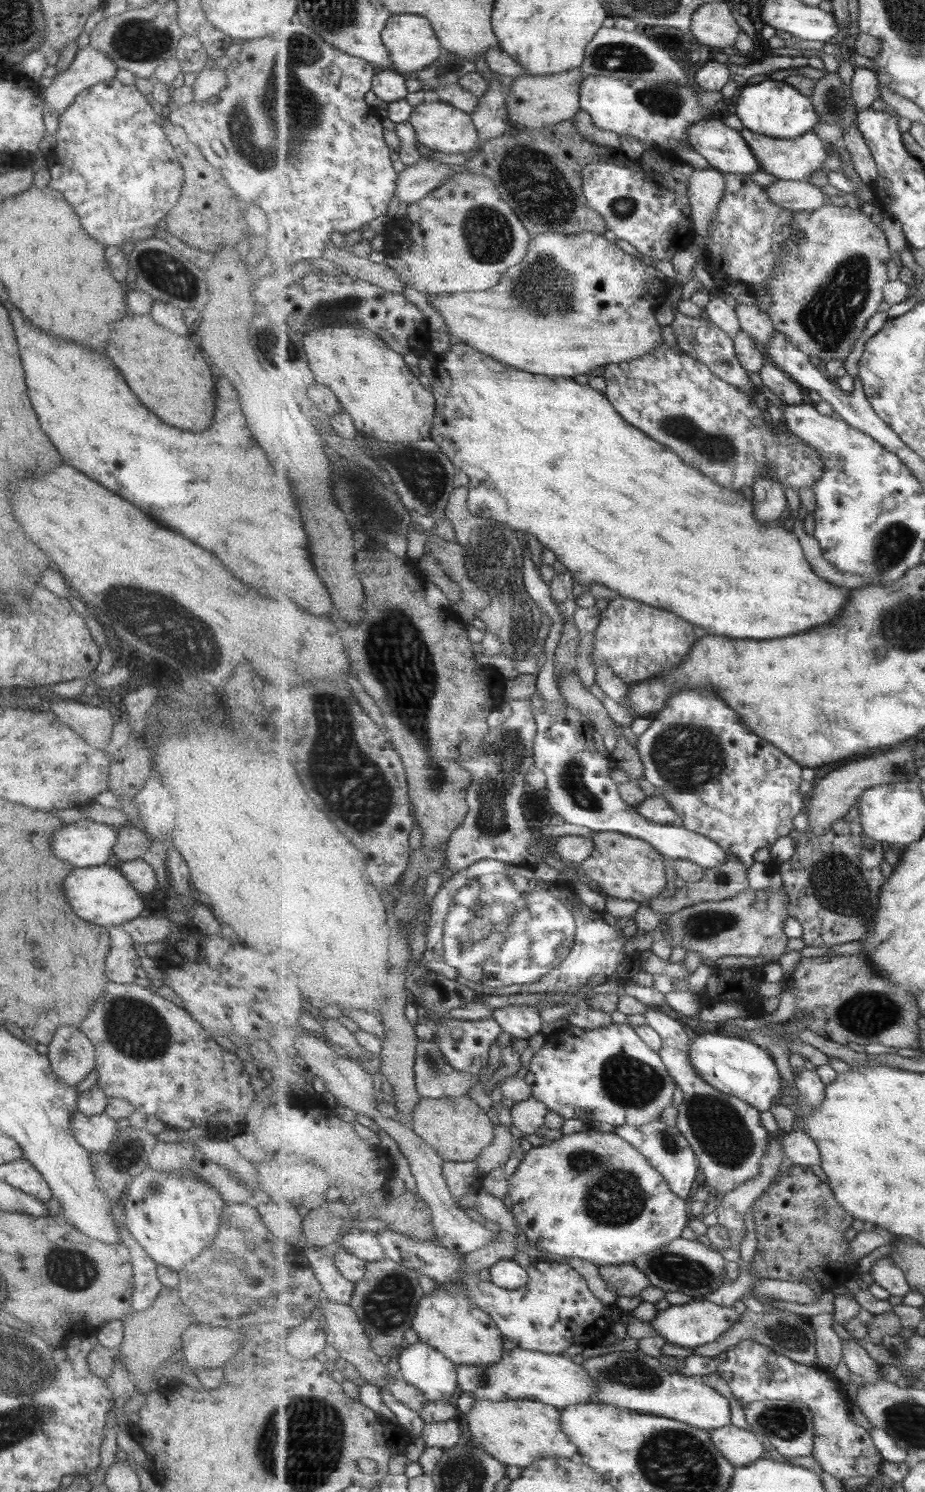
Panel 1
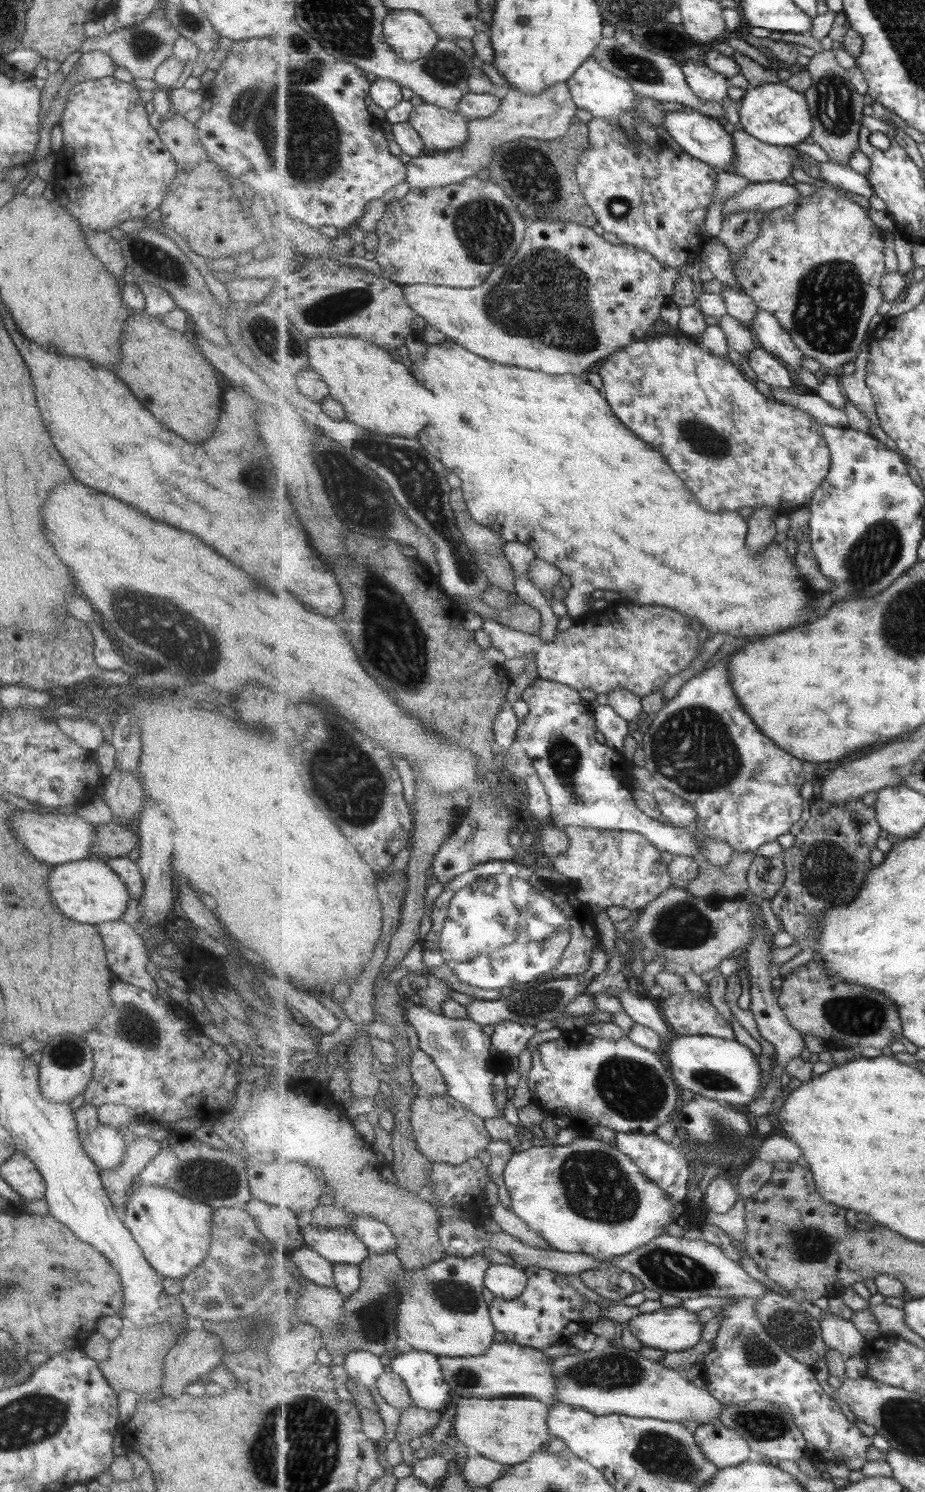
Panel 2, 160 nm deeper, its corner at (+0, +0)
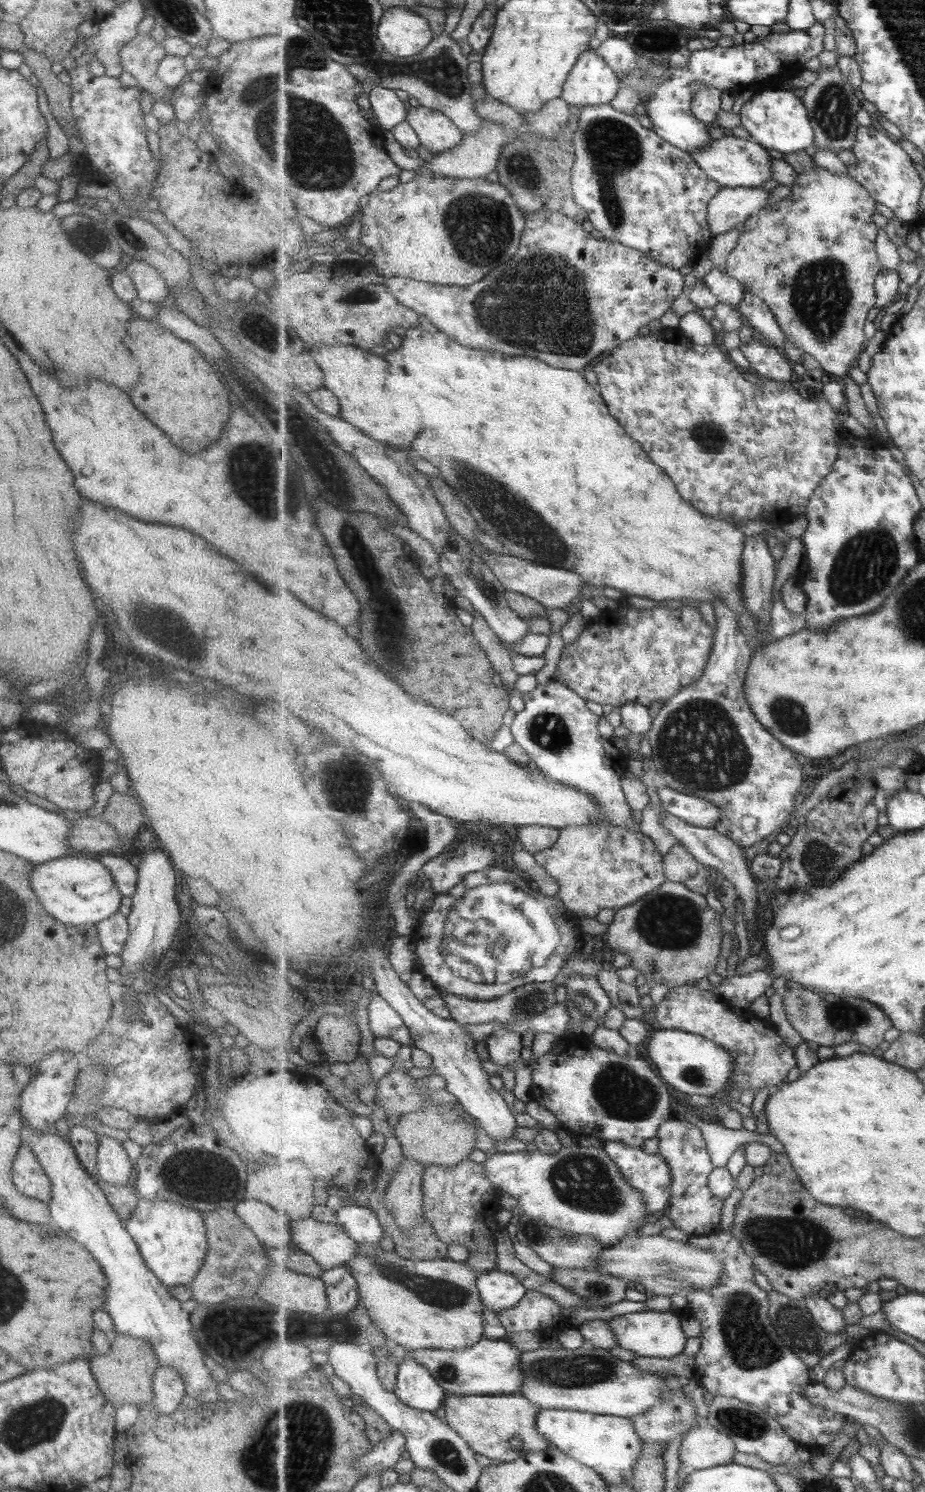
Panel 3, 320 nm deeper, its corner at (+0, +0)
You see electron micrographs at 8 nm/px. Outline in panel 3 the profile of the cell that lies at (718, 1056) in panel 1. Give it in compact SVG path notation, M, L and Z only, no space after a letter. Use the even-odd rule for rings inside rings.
M659 1029L652 1032L646 1051L651 1064L655 1064L662 1079L671 1087L685 1093L706 1097L726 1091L732 1082L734 1058L731 1053L712 1040L690 1032Z

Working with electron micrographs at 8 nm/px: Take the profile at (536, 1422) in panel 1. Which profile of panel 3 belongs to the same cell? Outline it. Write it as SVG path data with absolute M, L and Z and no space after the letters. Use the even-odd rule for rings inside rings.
M522 1393L512 1395L449 1395L444 1402L445 1421L479 1454L499 1462L513 1462L527 1453L551 1448L536 1427L540 1408Z

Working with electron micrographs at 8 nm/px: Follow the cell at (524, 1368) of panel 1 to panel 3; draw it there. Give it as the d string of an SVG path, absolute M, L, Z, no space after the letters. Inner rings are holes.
M483 1337L477 1344L464 1349L428 1348L410 1351L412 1357L426 1366L433 1378L449 1395L512 1395L520 1392L524 1374L520 1365L521 1350L508 1340Z

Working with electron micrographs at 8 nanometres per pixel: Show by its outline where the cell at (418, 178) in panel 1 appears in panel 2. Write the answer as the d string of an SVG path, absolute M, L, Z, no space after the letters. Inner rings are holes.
M567 82L556 84L539 96L523 94L518 88L510 87L508 93L502 98L499 112L488 119L469 120L470 135L464 145L444 152L423 154L417 158L411 158L407 163L408 177L406 180L410 188L421 188L421 190L432 186L441 188L445 185L463 182L477 176L479 172L483 172L483 168L490 168L496 150L508 142L515 142L522 138L561 139L568 134L579 109L573 100Z

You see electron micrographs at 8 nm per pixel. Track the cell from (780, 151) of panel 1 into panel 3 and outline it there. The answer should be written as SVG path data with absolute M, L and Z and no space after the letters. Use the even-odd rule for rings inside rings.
M729 136L710 140L706 147L691 152L699 168L721 187L728 188L758 188L763 182L771 180L771 161L767 148L761 146L752 138Z

